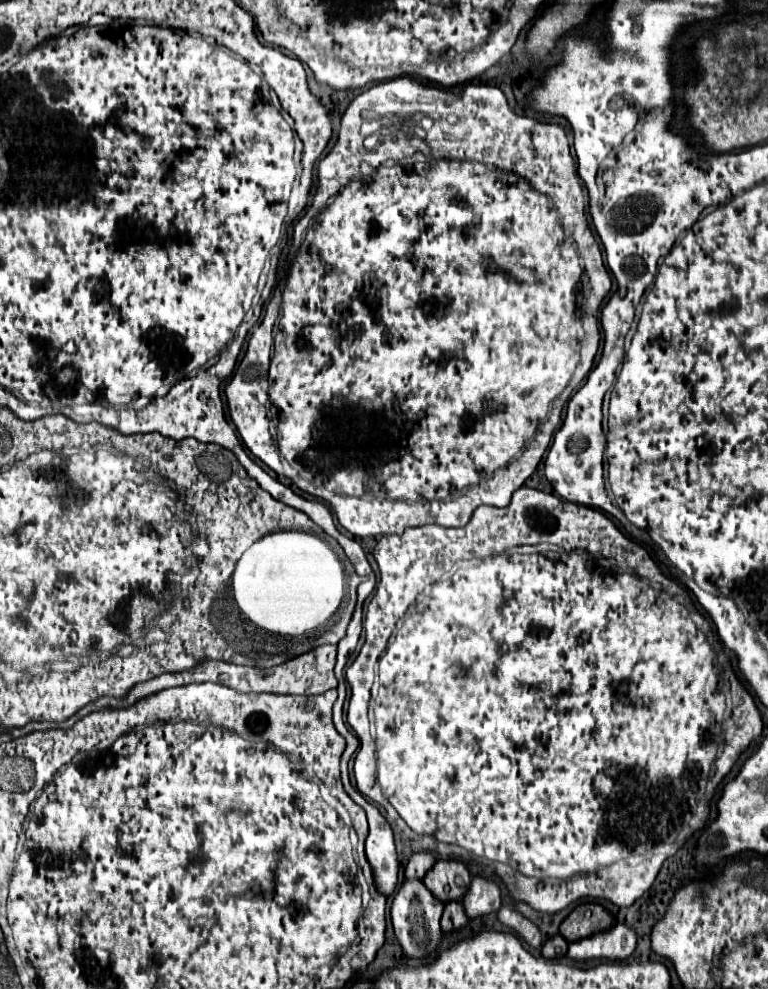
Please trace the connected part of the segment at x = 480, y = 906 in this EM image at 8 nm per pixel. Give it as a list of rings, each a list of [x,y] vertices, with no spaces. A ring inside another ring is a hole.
[[[475,877],[463,899],[463,907],[465,907],[465,915],[469,919],[499,911],[501,893],[499,893],[497,883],[491,879],[485,879],[485,877]]]

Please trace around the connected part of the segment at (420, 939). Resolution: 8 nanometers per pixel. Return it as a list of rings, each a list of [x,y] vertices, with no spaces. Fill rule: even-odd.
[[[413,879],[401,885],[391,905],[391,923],[395,929],[395,937],[407,957],[423,959],[437,949],[437,945],[441,943],[441,925],[439,925],[441,913],[443,913],[441,901],[433,899],[433,895],[429,895],[427,887],[421,881]]]

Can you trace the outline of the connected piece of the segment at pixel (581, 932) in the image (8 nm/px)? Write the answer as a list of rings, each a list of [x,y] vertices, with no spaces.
[[[581,903],[561,923],[561,935],[569,943],[573,943],[577,939],[585,939],[585,937],[591,937],[595,933],[607,931],[613,925],[615,925],[615,919],[601,905]]]

